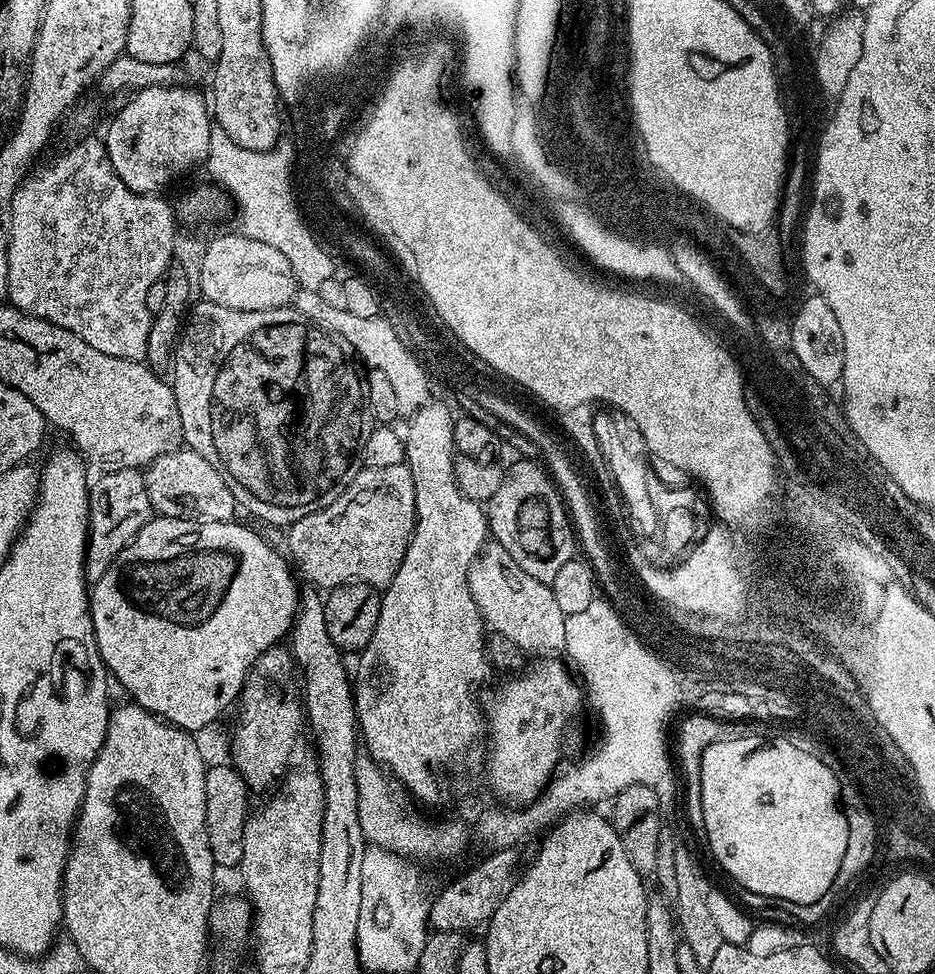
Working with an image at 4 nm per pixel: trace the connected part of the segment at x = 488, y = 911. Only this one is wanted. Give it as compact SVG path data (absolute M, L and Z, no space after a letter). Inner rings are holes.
M501 848L488 854L481 864L473 866L469 872L461 874L457 880L452 880L444 889L442 887L435 893L432 909L428 915L428 923L438 932L463 933L464 928L476 928L487 925L492 919L494 910L504 901L504 896L514 883L517 875L519 851L516 848Z

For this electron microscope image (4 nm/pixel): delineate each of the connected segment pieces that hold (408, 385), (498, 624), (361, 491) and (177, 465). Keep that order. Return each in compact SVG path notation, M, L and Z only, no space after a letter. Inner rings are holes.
M297 287L294 307L298 310L298 314L302 314L313 324L339 337L361 361L364 359L368 363L369 369L382 370L382 374L386 374L390 387L394 389L401 417L411 417L412 413L429 403L429 369L422 363L421 357L410 347L408 340L398 331L396 324L395 328L390 321L384 320L383 315L361 318L358 314L350 314L350 310L338 310L337 307L331 307L325 303L317 289L314 288Z
M501 544L484 545L484 551L468 567L468 585L485 625L492 632L506 634L526 654L540 658L552 658L564 652L566 616L558 607L551 587L526 574Z
M407 463L381 468L361 467L336 501L298 522L287 525L288 548L295 567L309 576L320 590L346 584L368 584L377 590L387 588L402 566L412 531L416 529L414 478Z
M187 446L153 460L147 465L144 481L153 513L161 516L231 521L235 517L232 515L238 512L234 494L230 494L230 486L226 486L222 474L218 474L218 470L214 470L214 466L210 466L202 454L193 452Z

